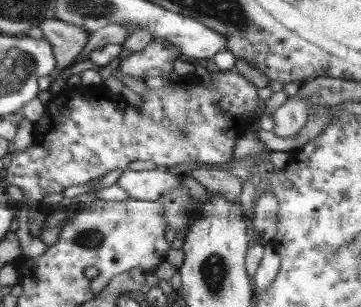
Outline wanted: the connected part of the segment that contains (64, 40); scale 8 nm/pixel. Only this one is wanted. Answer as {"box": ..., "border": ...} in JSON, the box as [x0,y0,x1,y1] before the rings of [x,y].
{"box":[39,17,92,71],"border":[[[58,17],[44,20],[39,27],[55,52],[55,60],[58,62],[60,71],[76,62],[80,50],[92,35],[89,31],[66,23]]]}

